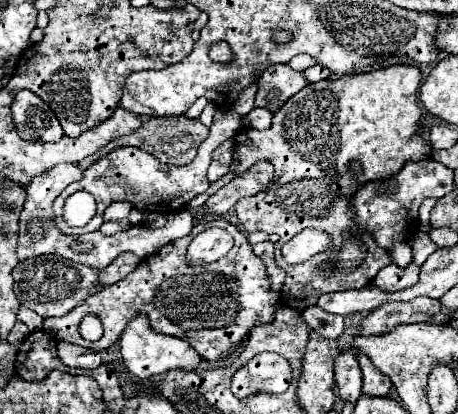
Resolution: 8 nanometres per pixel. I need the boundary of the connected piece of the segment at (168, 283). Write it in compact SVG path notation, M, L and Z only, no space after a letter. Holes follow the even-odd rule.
M216 218L204 224L196 224L188 236L166 244L152 256L146 256L124 280L100 290L98 294L92 294L86 298L86 302L70 310L70 314L60 318L46 318L44 330L56 340L72 342L98 352L118 342L130 318L136 314L146 314L154 332L188 340L204 360L224 360L240 346L240 342L254 326L272 322L278 306L282 306L280 294L272 290L262 258L252 252L246 236L236 226L232 226L228 220ZM212 226L220 226L232 234L232 250L208 266L188 266L188 244L196 234ZM84 314L96 314L102 320L104 336L98 342L88 342L80 336L78 326Z

